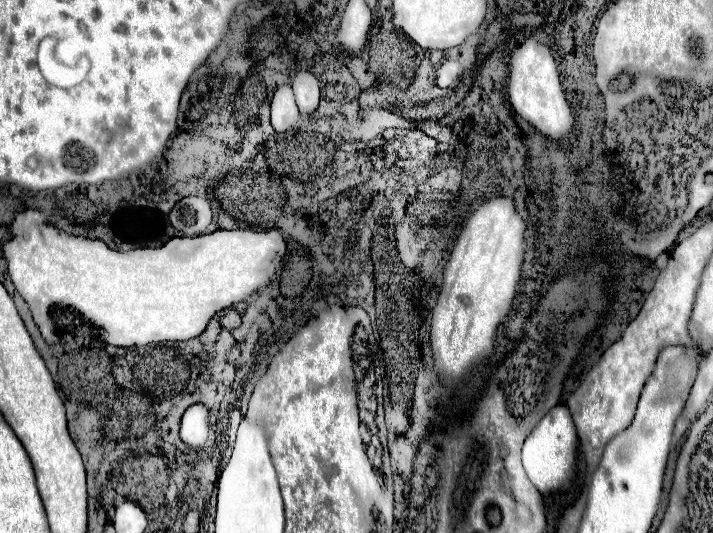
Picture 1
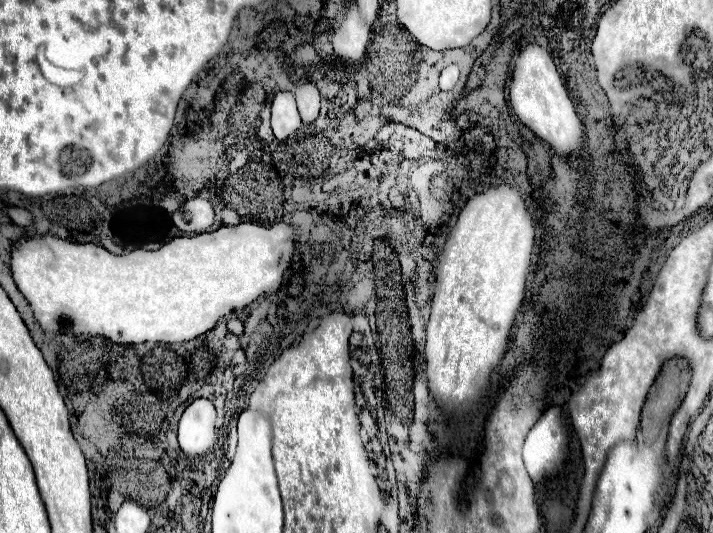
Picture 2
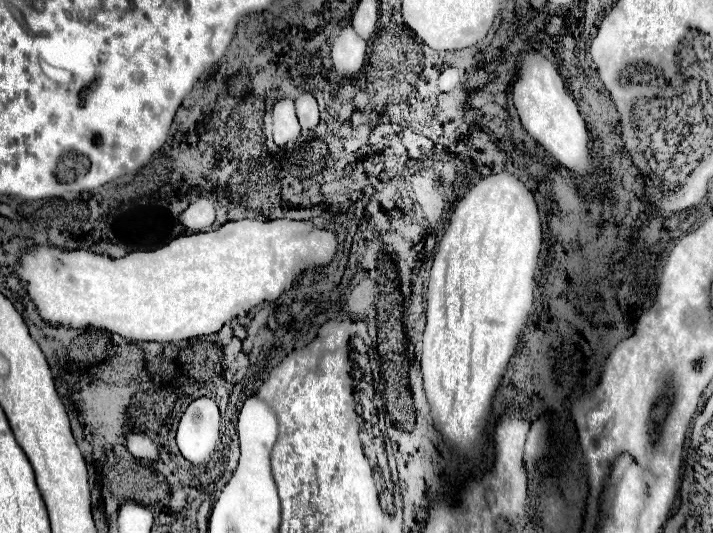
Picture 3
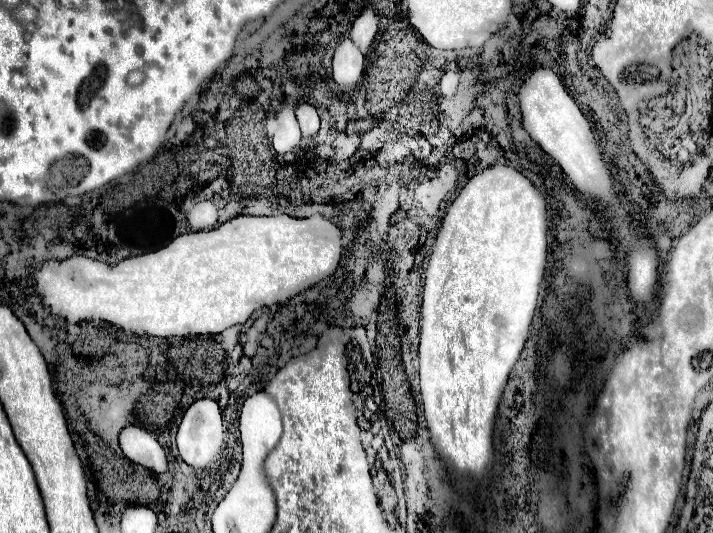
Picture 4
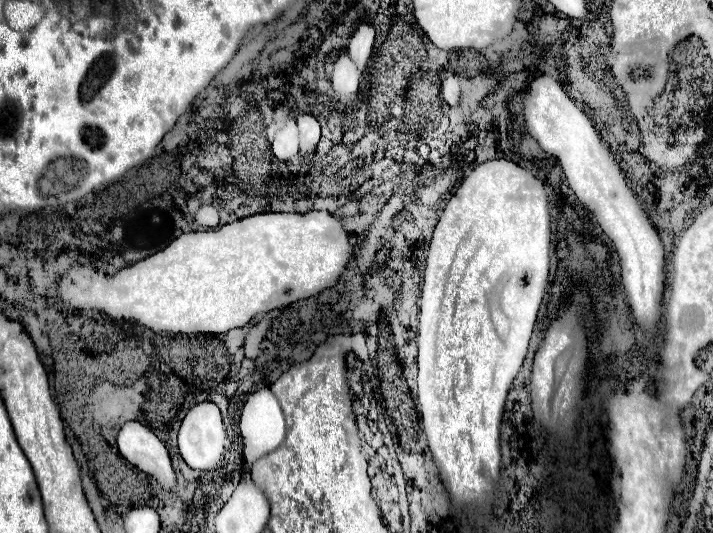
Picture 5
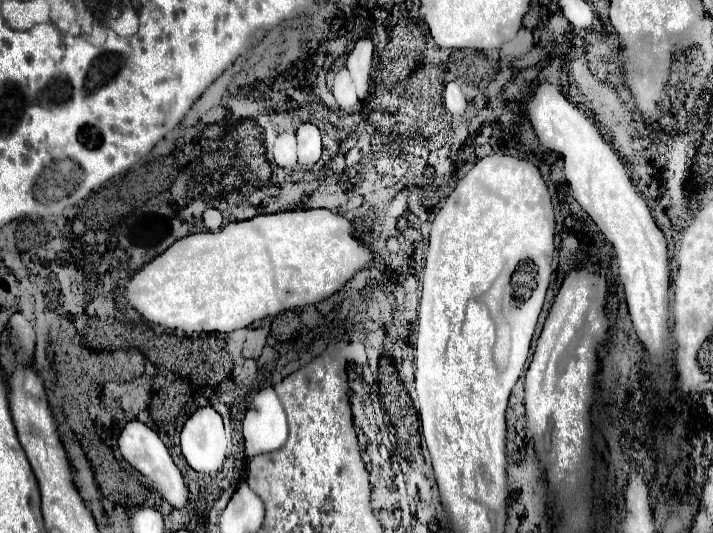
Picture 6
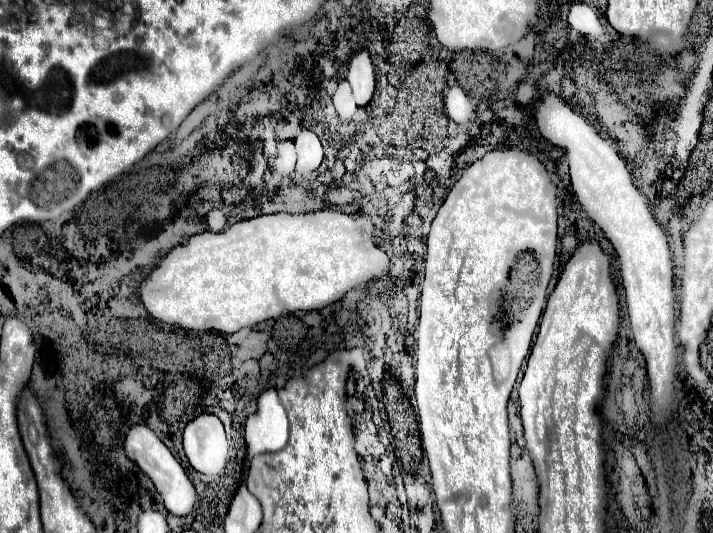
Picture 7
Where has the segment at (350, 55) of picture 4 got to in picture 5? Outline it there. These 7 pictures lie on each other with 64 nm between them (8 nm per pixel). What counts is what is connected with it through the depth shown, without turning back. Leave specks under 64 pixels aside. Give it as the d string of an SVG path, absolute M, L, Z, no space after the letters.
M342 50L338 60L334 62L334 72L332 72L332 88L336 92L336 96L348 104L352 100L356 100L356 92L358 92L358 72L354 62L348 56L348 50Z

